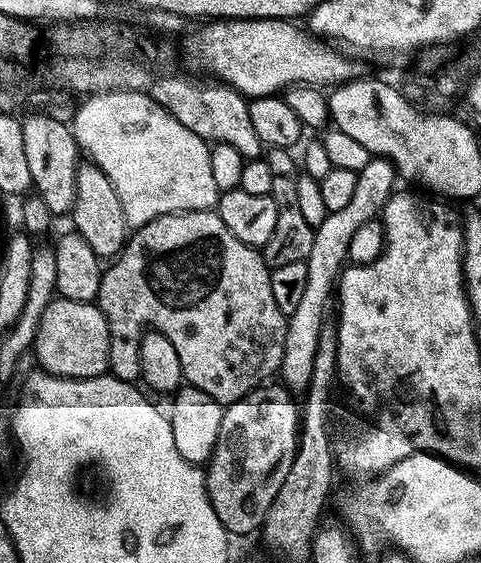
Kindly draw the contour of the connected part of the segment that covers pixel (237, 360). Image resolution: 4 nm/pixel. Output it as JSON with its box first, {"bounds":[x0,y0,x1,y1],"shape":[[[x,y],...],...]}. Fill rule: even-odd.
{"bounds":[97,211,287,406],"shape":[[[218,211],[174,212],[173,214],[165,214],[148,224],[142,224],[140,228],[134,229],[130,233],[123,251],[119,253],[114,262],[106,265],[101,278],[97,303],[101,314],[105,314],[105,322],[109,322],[109,362],[112,366],[118,365],[119,356],[123,360],[138,361],[143,333],[154,330],[165,334],[169,342],[173,342],[173,348],[177,350],[177,358],[181,358],[184,381],[190,387],[209,394],[218,404],[224,406],[237,402],[242,396],[254,392],[256,387],[262,385],[268,378],[274,377],[278,373],[281,358],[285,354],[287,317],[281,314],[281,310],[277,310],[277,302],[273,302],[273,289],[269,287],[270,281],[271,269],[263,260],[262,251],[257,248],[248,248],[245,242],[241,242],[236,238],[225,227],[225,222],[221,222]]]}

